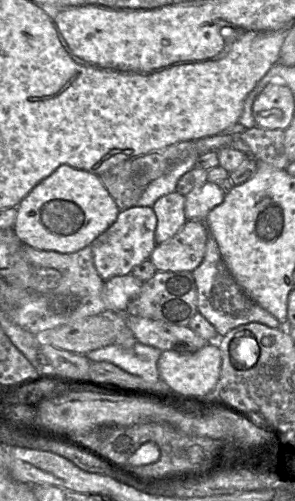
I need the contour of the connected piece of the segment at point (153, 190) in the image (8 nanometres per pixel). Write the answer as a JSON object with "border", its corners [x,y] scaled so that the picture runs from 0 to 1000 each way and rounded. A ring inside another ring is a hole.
{"border":[[[651,307],[590,331],[573,343],[515,361],[485,381],[461,405],[468,413],[519,413],[549,391],[597,381],[614,351],[644,341],[681,307]]]}

